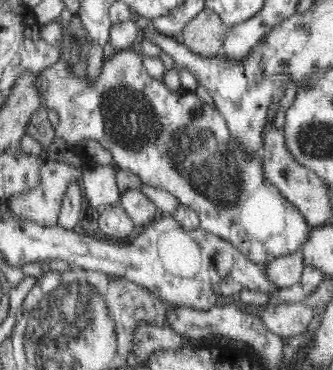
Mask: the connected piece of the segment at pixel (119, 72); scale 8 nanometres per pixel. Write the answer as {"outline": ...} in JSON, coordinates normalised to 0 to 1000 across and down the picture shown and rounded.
{"outline":[[[405,127],[348,138],[279,219],[228,203],[189,159],[123,189],[105,211],[105,238],[132,292],[156,292],[177,314],[168,362],[213,389],[258,376],[294,381],[324,403],[345,454],[390,459],[426,484],[429,500],[523,527],[541,551],[589,570],[616,624],[709,665],[757,711],[787,716],[835,692],[901,681],[925,654],[931,611],[913,581],[799,484],[781,408],[745,414],[712,378],[697,378],[649,286],[625,284],[574,246],[535,259],[486,216],[456,216],[426,162]]]}

